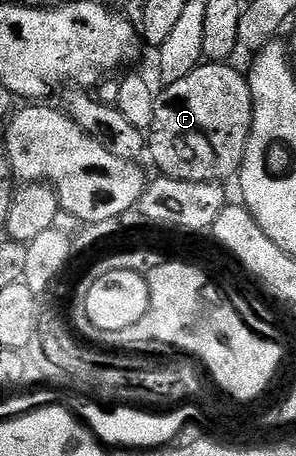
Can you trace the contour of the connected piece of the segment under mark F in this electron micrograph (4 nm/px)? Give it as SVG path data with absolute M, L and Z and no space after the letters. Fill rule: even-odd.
M203 61L181 81L164 86L156 94L153 125L146 132L145 143L149 148L149 159L151 155L152 161L163 170L160 172L166 178L194 183L218 183L226 180L226 175L234 176L238 172L251 132L253 101L246 74L231 65L227 61Z

